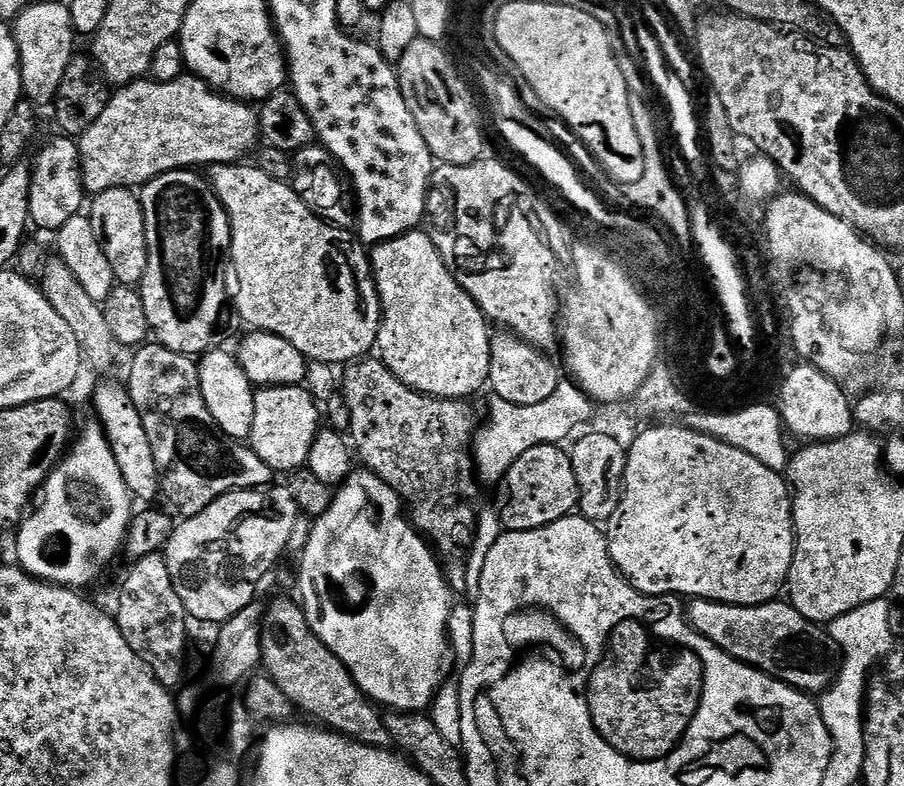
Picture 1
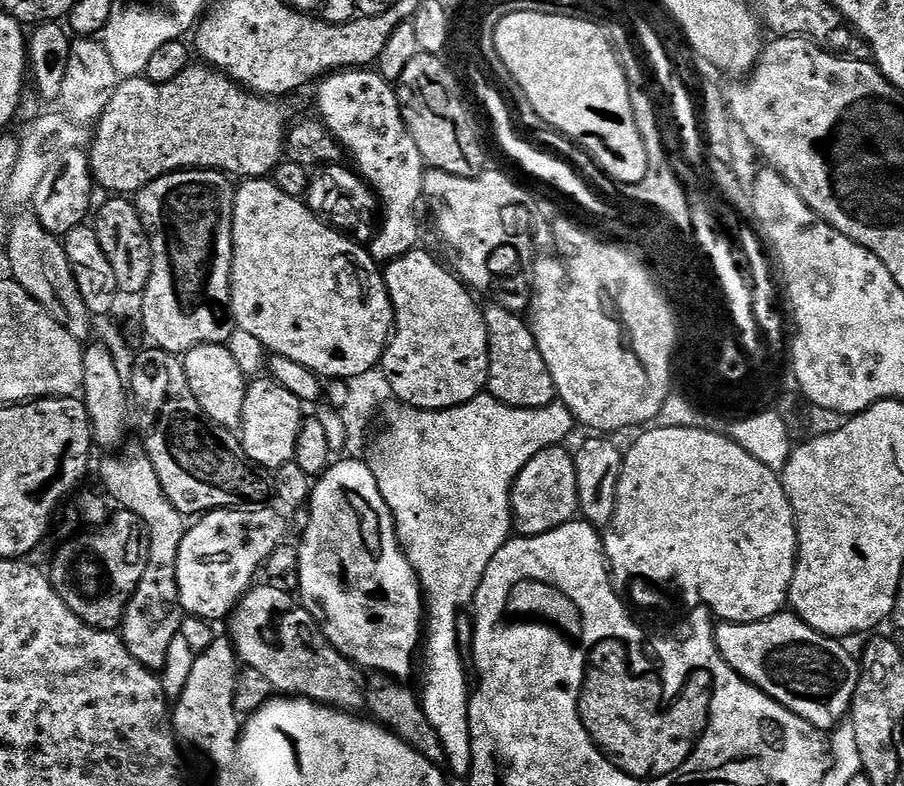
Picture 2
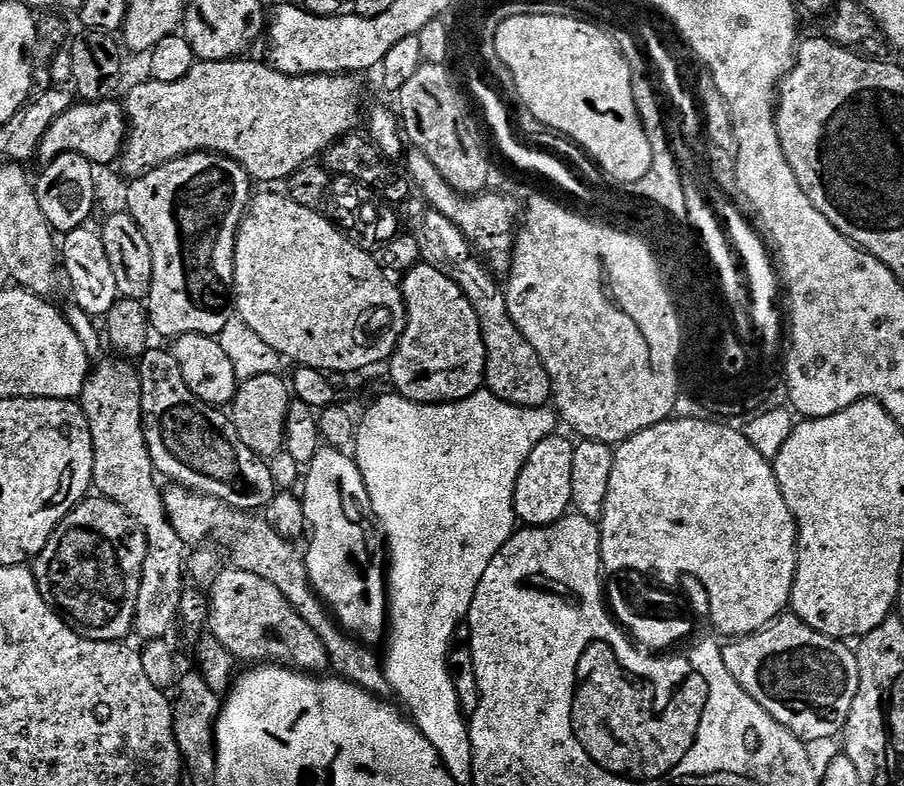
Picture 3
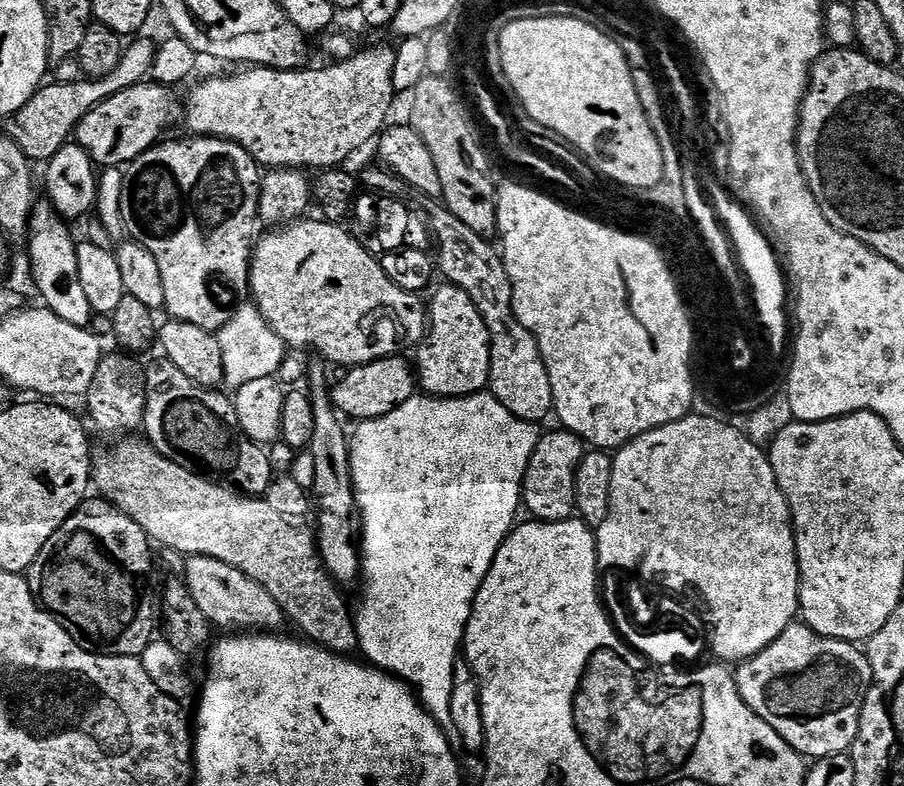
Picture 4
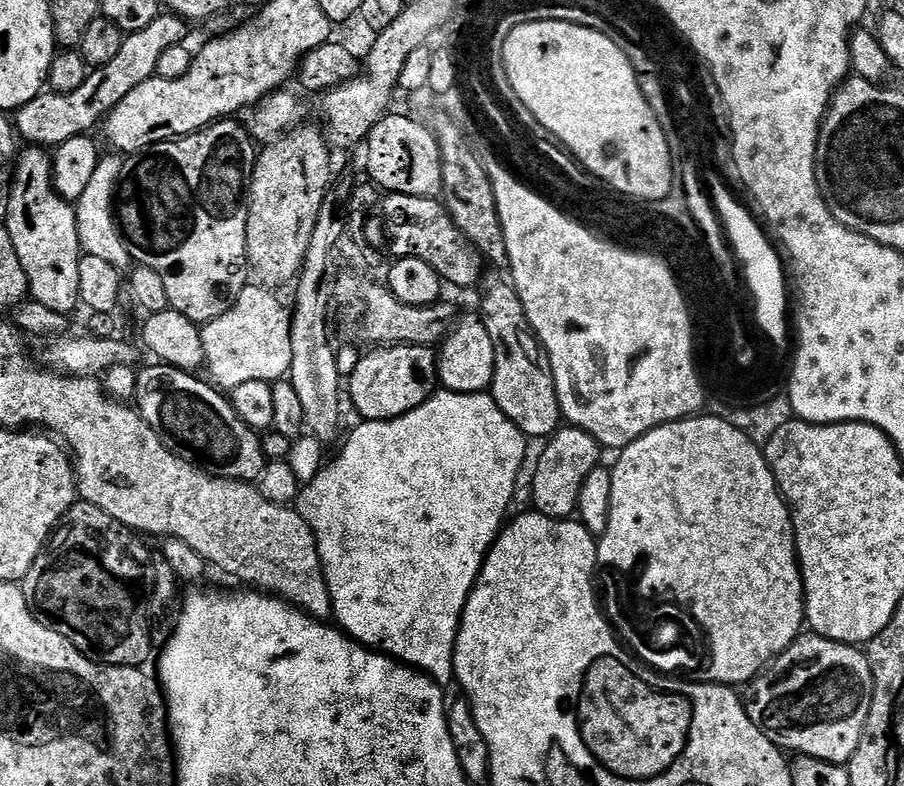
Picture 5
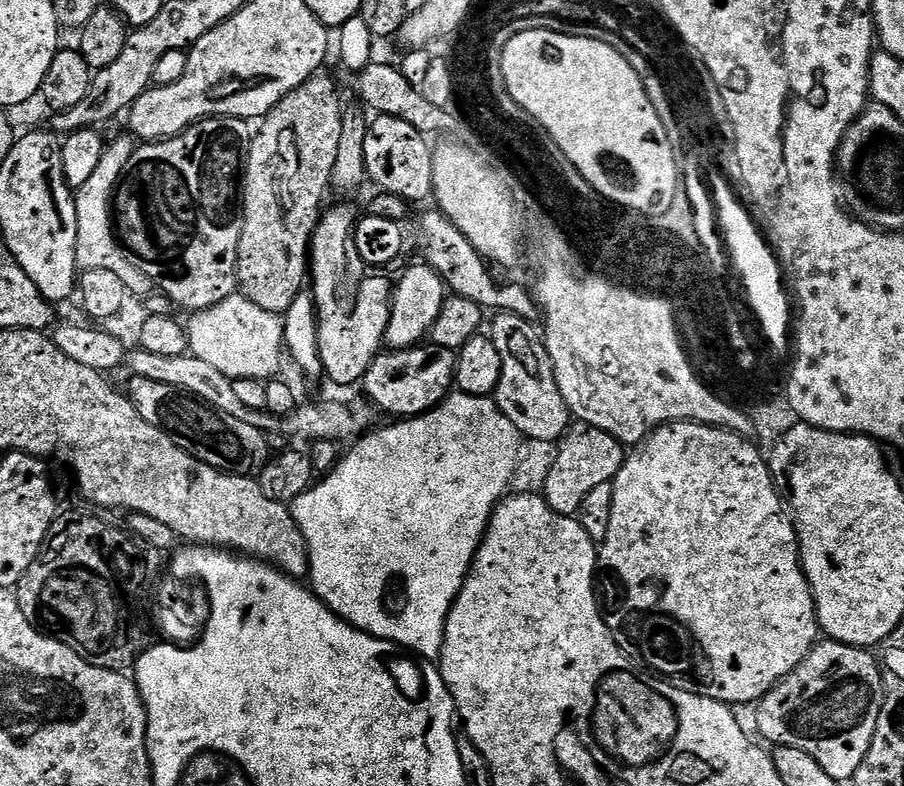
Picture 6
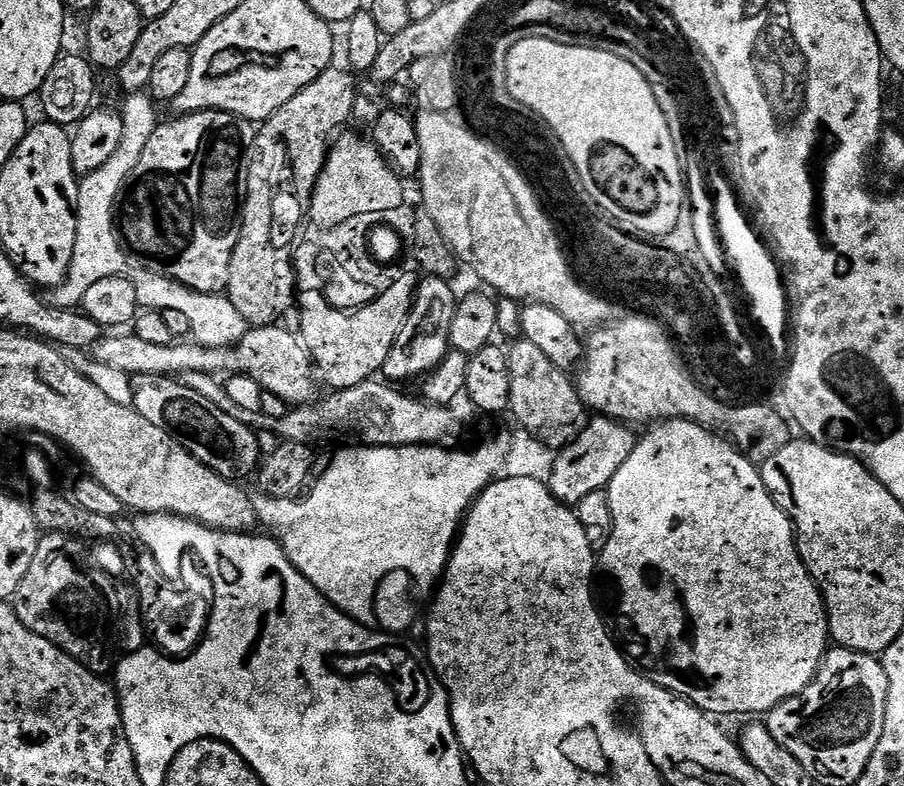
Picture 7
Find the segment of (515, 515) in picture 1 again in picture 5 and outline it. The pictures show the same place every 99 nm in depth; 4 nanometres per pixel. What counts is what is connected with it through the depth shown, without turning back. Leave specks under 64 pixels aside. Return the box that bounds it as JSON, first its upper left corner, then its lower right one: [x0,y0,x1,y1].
[531,426,602,520]

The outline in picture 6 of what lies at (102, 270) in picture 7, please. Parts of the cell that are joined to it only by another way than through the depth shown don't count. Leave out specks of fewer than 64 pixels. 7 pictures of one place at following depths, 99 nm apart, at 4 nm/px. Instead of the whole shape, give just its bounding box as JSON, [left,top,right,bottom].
[75,135,286,380]

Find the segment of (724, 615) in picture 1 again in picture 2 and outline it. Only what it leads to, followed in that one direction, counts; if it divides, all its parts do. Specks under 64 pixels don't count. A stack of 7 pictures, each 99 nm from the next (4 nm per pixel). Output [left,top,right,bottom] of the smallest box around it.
[714,610,860,730]

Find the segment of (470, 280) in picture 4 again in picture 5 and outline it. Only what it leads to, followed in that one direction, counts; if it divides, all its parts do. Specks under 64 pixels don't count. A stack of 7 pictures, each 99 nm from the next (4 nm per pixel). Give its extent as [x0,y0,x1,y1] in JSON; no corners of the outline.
[478,283,562,437]

